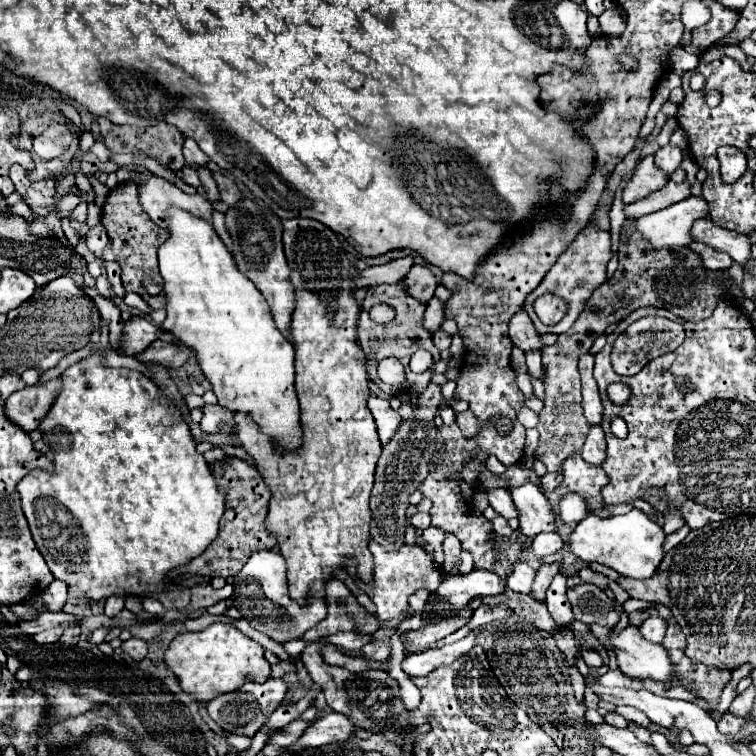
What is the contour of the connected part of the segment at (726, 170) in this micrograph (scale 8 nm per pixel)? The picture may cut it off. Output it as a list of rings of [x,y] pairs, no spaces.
[[[721,146],[717,150],[717,156],[719,156],[719,162],[721,162],[721,180],[725,184],[733,184],[737,182],[745,170],[747,170],[747,160],[743,156],[735,156],[735,148],[727,148],[727,146]]]

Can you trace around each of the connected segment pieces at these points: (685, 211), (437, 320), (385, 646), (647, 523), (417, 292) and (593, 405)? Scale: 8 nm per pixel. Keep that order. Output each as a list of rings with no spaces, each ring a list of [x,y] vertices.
[[[691,196],[665,210],[641,216],[637,230],[653,246],[689,246],[693,242],[691,226],[699,218],[709,218],[709,206],[705,198]]]
[[[433,298],[427,308],[425,308],[425,314],[423,314],[423,328],[429,330],[431,334],[437,332],[443,324],[443,302]]]
[[[389,638],[373,640],[371,644],[367,644],[367,646],[363,648],[363,654],[365,654],[365,658],[369,658],[369,660],[379,660],[379,662],[387,660],[387,658],[389,658],[389,654],[391,654]]]
[[[633,508],[625,516],[599,518],[595,514],[589,514],[575,526],[575,530],[569,536],[569,548],[579,560],[587,564],[599,562],[631,578],[651,578],[655,574],[663,560],[663,542],[663,528],[657,522],[651,522],[647,514],[643,514],[637,508]]]
[[[413,266],[403,278],[403,284],[407,294],[423,304],[427,304],[433,298],[433,292],[437,288],[437,280],[427,266]]]
[[[585,354],[579,360],[581,370],[581,390],[583,390],[583,410],[589,426],[599,426],[603,420],[603,404],[599,398],[597,382],[593,378],[593,356]]]

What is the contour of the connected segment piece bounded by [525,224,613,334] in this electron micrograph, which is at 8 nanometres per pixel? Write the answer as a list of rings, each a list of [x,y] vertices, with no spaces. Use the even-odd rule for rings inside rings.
[[[587,224],[587,226],[583,228],[583,232],[577,234],[575,242],[557,258],[557,262],[555,262],[553,268],[547,272],[547,276],[541,280],[541,284],[525,298],[525,312],[527,312],[529,318],[533,320],[533,324],[535,324],[535,328],[537,328],[539,334],[547,334],[547,332],[561,334],[561,332],[565,332],[565,320],[571,320],[571,312],[573,312],[571,300],[585,300],[585,302],[587,302],[587,300],[591,298],[593,290],[599,288],[599,286],[605,282],[605,278],[607,278],[607,276],[605,276],[607,262],[611,260],[612,256],[610,233],[605,232],[605,230],[599,230],[595,224]],[[545,292],[551,292],[551,294],[555,294],[555,296],[561,296],[561,298],[567,300],[567,304],[569,304],[567,316],[565,316],[559,324],[555,324],[555,326],[543,326],[543,322],[541,322],[541,320],[535,316],[535,312],[533,312],[533,300],[535,300],[537,296],[545,294]]]

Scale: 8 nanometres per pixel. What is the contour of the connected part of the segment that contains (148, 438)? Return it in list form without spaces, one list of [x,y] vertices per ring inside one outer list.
[[[91,354],[89,358],[69,366],[63,376],[63,388],[51,406],[49,414],[43,418],[39,424],[39,430],[43,432],[43,438],[47,444],[63,444],[63,460],[55,460],[55,474],[49,474],[45,470],[33,470],[29,472],[19,484],[17,490],[21,494],[21,506],[25,512],[25,518],[29,522],[33,540],[43,554],[51,574],[55,580],[61,580],[69,586],[69,594],[73,598],[87,598],[87,600],[105,600],[113,594],[121,596],[149,596],[153,592],[163,592],[167,584],[167,574],[179,566],[185,566],[191,558],[197,558],[203,554],[203,550],[215,540],[217,530],[219,530],[219,520],[225,512],[225,494],[219,492],[215,476],[207,460],[197,454],[191,432],[187,422],[181,418],[179,408],[169,400],[161,388],[151,380],[145,378],[137,370],[127,370],[127,368],[107,368],[101,364],[103,356]]]

